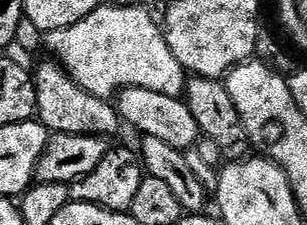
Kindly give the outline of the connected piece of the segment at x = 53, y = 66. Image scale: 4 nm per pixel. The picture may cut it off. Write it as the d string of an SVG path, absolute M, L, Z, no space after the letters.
M53 60L43 63L34 71L36 84L36 104L38 121L49 129L50 133L65 135L99 135L109 137L123 128L116 105L108 99L93 96L79 88L60 63Z

